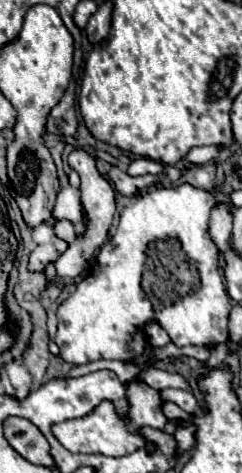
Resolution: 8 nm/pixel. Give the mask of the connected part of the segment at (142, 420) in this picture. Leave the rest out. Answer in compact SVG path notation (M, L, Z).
M133 380L125 382L125 396L129 404L129 412L125 416L119 416L113 402L103 400L99 406L95 406L87 416L65 420L51 426L53 436L69 450L69 452L83 452L83 454L103 454L103 456L125 456L135 450L139 450L145 442L143 434L139 432L143 426L161 430L167 424L167 418L161 410L161 396L157 390L147 386L145 382Z

